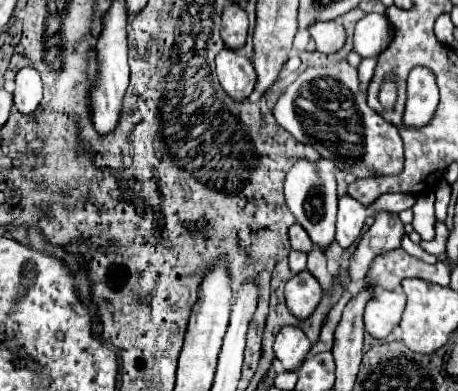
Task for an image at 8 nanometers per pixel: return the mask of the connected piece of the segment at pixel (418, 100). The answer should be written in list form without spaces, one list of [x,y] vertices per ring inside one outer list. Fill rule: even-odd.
[[[423,66],[413,68],[407,79],[407,97],[403,116],[405,124],[409,128],[425,126],[439,104],[439,90],[433,72]]]

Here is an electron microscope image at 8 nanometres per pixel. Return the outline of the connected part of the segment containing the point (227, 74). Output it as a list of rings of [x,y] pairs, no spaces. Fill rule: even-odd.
[[[223,48],[217,58],[217,78],[223,86],[223,90],[235,100],[235,102],[243,102],[251,96],[253,88],[255,88],[255,70],[249,62],[249,58]]]

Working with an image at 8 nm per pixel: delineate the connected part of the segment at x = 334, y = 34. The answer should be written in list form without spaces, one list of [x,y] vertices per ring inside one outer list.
[[[331,20],[331,22],[315,22],[309,28],[311,38],[317,44],[317,50],[323,54],[333,54],[339,52],[345,44],[345,28],[339,20]]]

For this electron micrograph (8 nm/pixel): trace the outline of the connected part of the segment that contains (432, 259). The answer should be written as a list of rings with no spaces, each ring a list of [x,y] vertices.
[[[405,234],[401,241],[401,247],[410,255],[415,256],[422,261],[430,264],[434,264],[437,262],[437,257],[425,252],[419,244],[413,243],[409,236]]]

